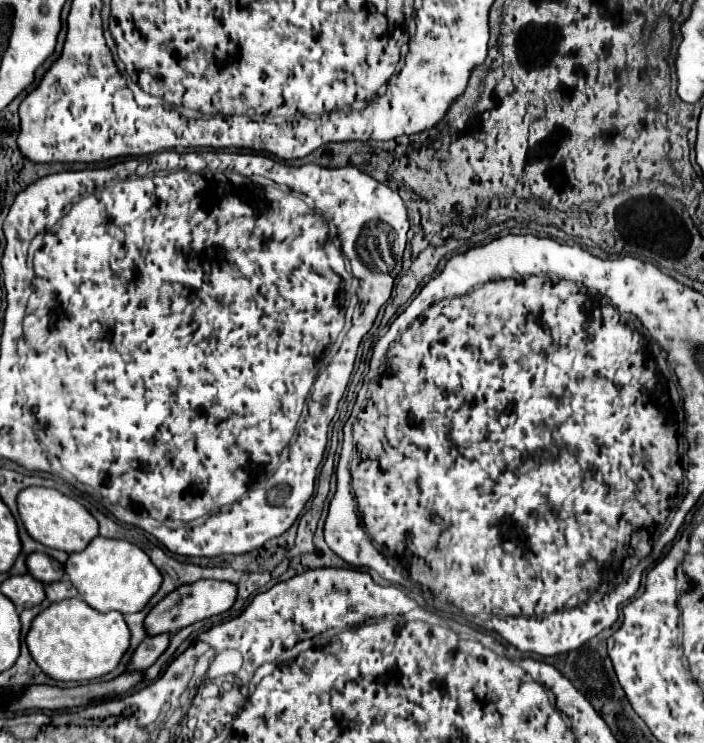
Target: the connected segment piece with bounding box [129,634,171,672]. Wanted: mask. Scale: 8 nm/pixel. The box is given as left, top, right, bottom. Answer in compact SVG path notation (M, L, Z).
M155 634L155 636L147 636L139 648L133 654L133 660L129 664L129 672L133 670L145 670L149 668L169 646L171 634Z

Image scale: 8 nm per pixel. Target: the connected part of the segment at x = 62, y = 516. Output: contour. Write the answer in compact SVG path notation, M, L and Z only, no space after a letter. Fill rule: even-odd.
M25 488L21 496L17 498L21 520L27 528L27 532L41 544L49 548L57 548L63 552L81 552L97 534L99 534L99 522L97 518L75 498L55 490L55 488Z

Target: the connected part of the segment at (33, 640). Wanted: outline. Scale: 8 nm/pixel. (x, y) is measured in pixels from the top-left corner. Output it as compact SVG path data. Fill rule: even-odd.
M81 598L51 604L33 620L27 634L27 646L33 660L37 660L47 676L63 682L85 682L113 672L129 650L129 640L131 632L123 614L101 614Z

